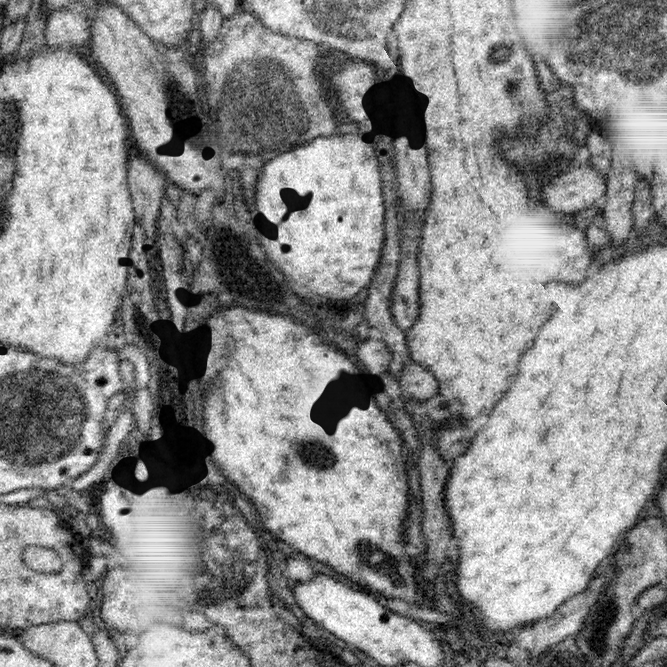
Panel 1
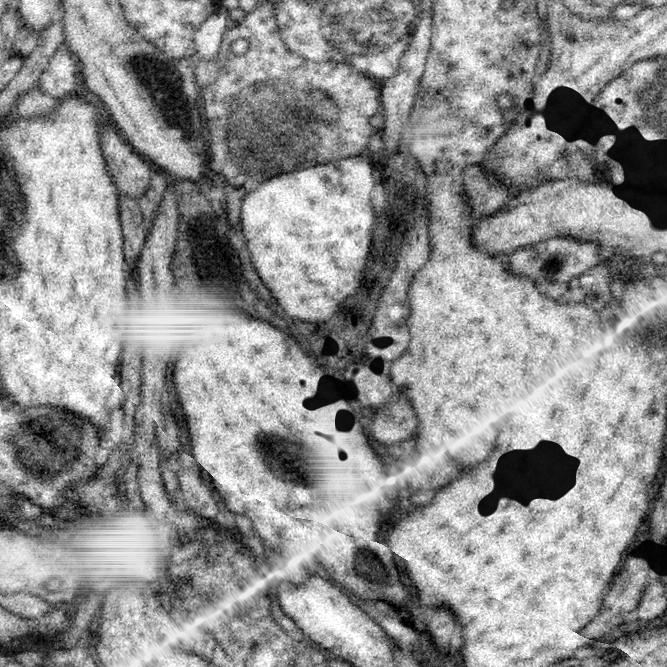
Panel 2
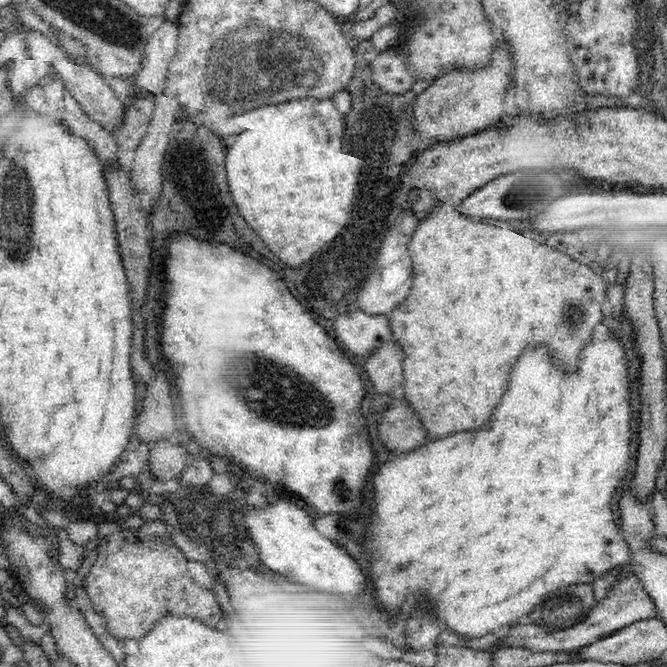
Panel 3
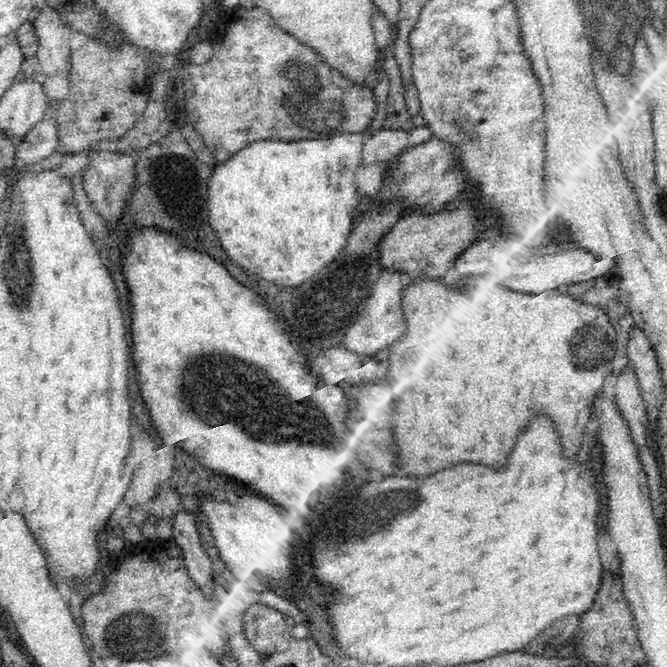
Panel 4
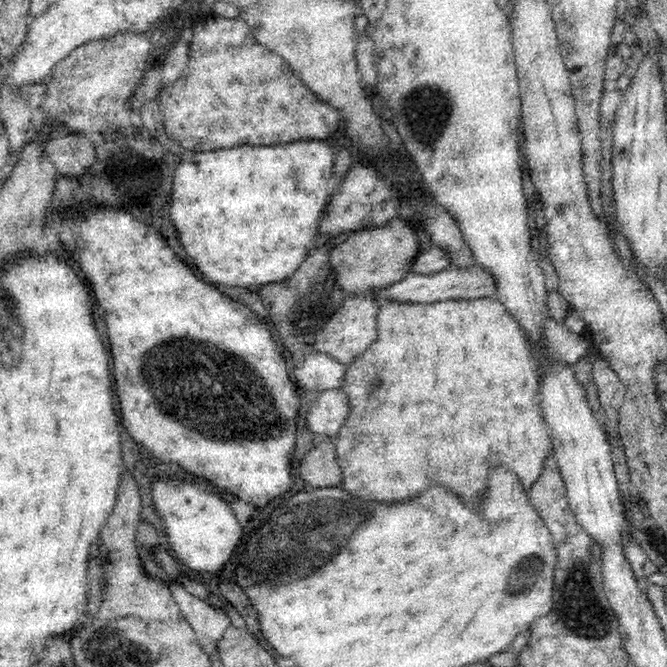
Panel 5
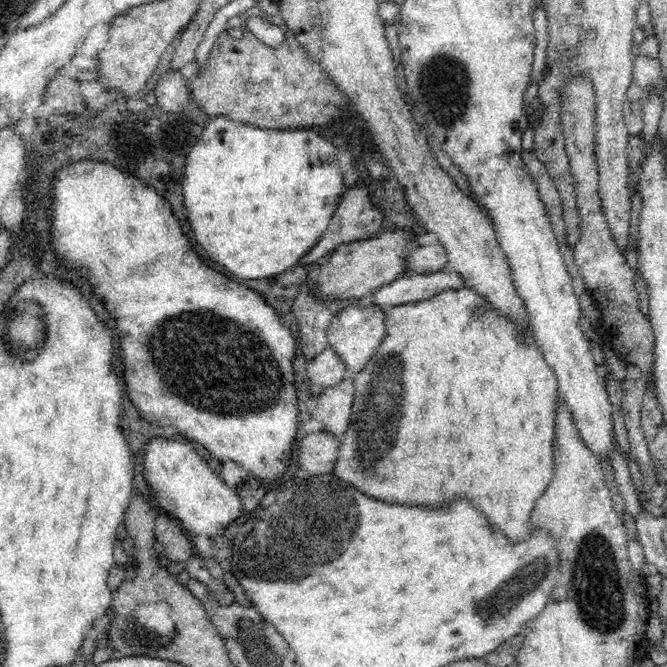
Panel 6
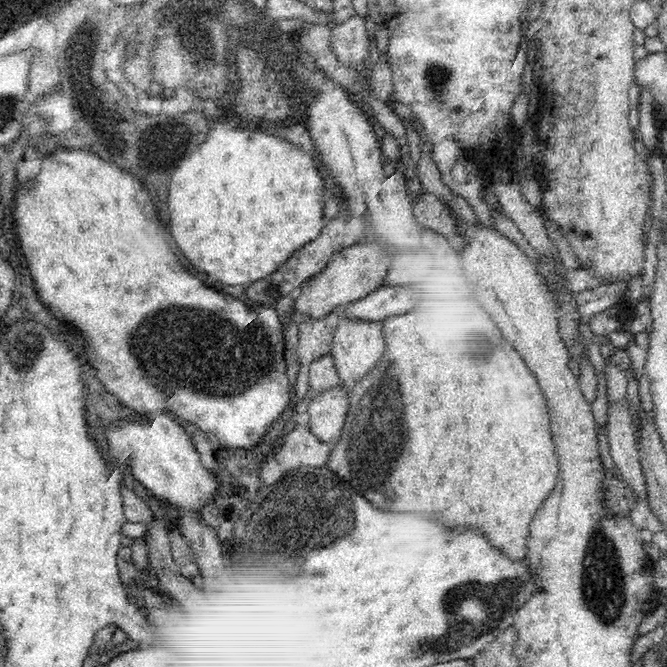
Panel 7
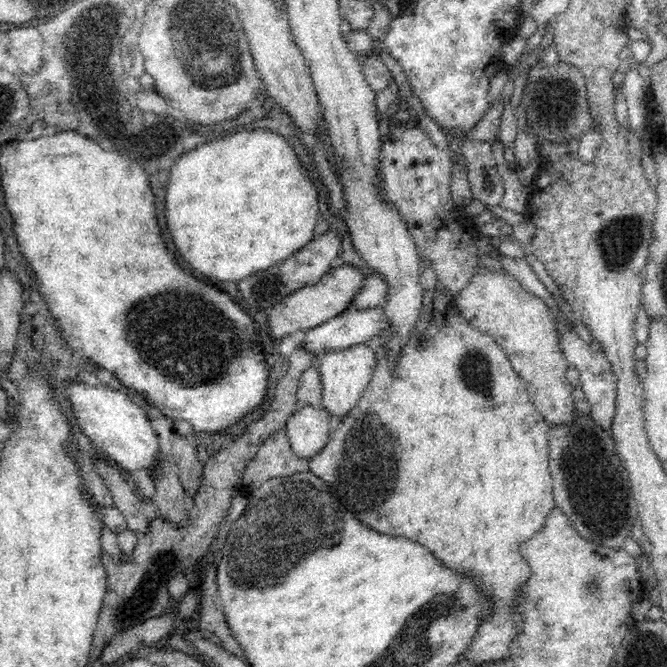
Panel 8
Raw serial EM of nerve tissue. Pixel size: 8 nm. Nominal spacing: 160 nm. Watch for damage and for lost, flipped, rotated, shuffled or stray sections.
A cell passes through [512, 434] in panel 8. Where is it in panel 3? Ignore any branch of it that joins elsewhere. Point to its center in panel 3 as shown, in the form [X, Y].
[482, 292]

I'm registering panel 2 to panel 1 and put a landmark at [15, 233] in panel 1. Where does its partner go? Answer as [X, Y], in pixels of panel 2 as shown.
[16, 251]

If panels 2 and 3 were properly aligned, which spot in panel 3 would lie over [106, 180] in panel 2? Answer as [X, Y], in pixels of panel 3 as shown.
[99, 141]

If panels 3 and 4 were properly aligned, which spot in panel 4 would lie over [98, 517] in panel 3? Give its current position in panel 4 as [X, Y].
[92, 528]

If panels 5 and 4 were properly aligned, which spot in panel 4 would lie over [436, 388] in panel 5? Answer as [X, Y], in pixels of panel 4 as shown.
[474, 379]

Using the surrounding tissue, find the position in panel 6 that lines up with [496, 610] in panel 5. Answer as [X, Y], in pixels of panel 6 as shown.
[510, 600]

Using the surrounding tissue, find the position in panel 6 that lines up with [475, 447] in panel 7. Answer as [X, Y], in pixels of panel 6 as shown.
[469, 453]

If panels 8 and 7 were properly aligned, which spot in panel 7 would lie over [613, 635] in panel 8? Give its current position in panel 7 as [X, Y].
[619, 629]

